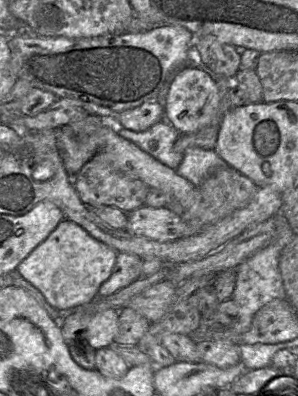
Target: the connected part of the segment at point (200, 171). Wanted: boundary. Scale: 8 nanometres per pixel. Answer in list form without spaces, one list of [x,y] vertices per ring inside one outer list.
[[[191,147],[183,153],[176,172],[198,188],[213,170],[225,165],[214,150]]]

